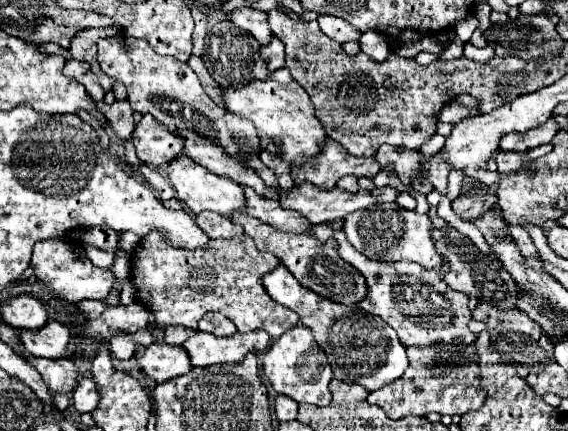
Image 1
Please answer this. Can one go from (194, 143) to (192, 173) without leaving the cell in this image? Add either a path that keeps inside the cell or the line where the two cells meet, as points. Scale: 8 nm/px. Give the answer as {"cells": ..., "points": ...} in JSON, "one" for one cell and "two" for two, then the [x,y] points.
{"cells":"two","points":[[182,154],[190,157],[199,165],[206,167],[211,173],[229,178],[243,188]]}

